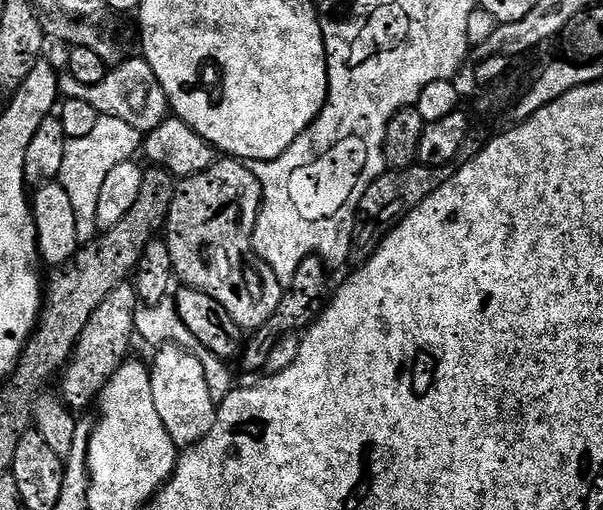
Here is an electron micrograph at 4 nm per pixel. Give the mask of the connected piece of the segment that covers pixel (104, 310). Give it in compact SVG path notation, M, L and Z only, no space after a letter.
M125 284L114 288L98 308L94 308L94 316L86 320L86 328L82 328L82 336L76 341L72 357L62 371L59 379L59 397L65 406L73 412L81 412L88 405L93 405L94 399L103 390L105 384L112 378L118 367L129 357L129 350L136 332L136 312L138 299L136 287Z

